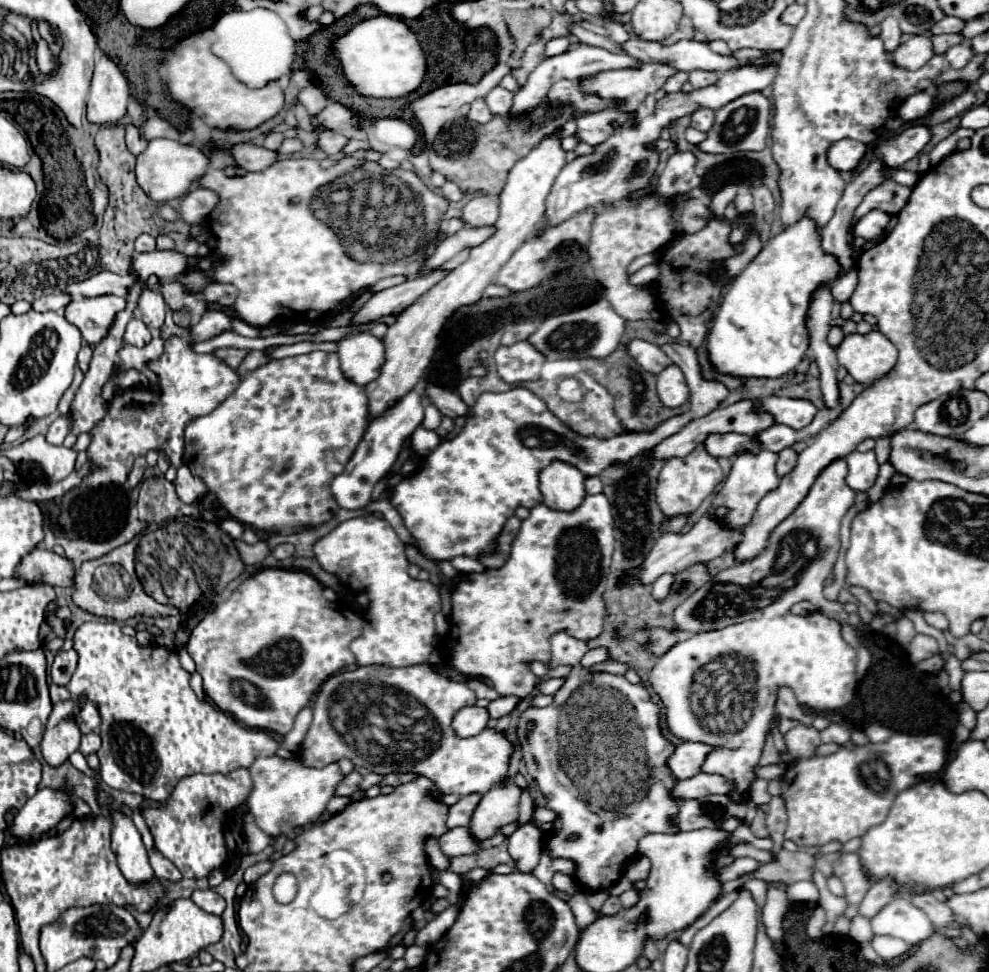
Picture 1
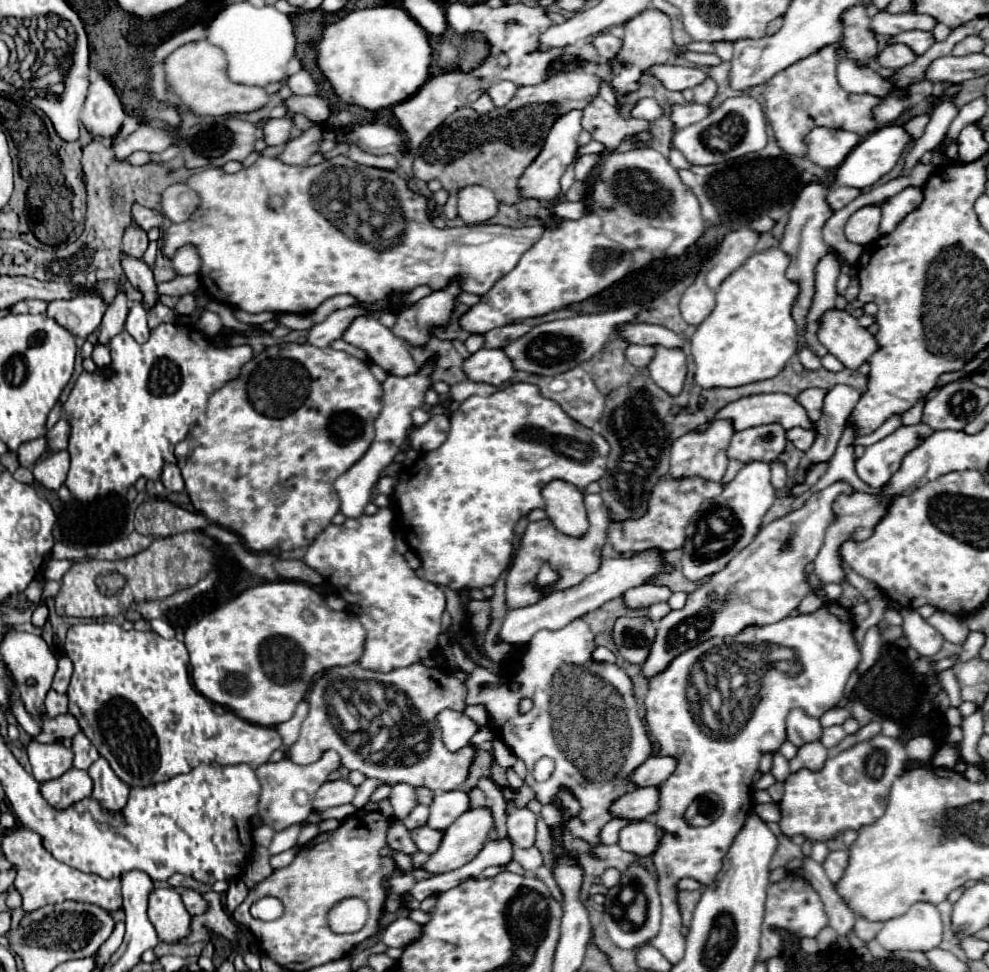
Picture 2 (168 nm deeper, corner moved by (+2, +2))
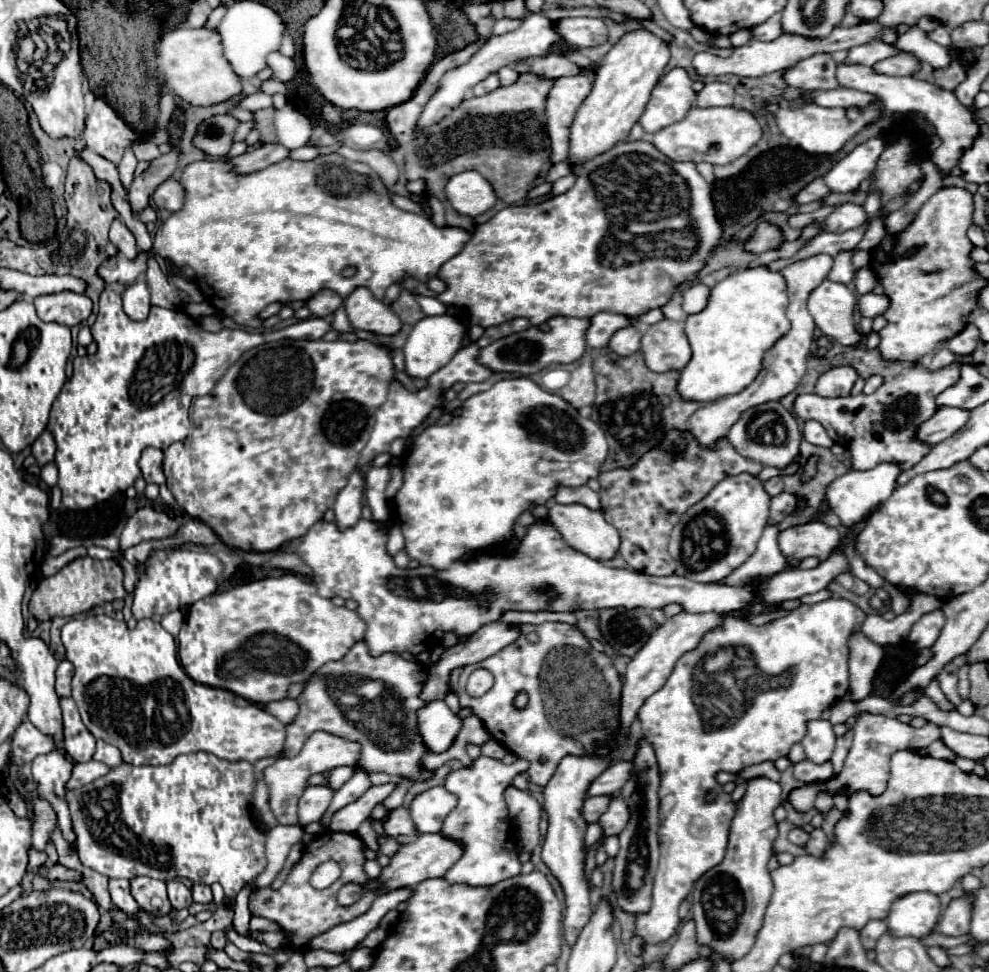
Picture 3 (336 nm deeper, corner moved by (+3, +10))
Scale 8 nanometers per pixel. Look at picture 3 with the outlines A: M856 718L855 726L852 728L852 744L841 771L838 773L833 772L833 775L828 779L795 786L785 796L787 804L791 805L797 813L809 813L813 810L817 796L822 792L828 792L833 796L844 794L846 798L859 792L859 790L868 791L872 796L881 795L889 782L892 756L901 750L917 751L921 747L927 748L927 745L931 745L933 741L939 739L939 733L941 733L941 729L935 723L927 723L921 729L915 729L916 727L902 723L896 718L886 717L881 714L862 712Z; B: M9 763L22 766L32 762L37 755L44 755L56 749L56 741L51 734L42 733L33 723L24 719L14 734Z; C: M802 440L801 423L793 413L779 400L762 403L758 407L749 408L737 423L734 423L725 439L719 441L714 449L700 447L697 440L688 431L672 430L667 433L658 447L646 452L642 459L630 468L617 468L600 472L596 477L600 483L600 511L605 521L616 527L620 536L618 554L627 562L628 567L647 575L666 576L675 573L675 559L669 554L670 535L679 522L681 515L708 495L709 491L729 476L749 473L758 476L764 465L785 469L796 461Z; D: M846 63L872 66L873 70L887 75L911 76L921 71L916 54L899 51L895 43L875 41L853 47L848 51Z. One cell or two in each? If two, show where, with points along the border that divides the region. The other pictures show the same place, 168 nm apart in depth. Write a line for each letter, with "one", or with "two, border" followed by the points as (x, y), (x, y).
A: one
B: one
C: two, border (726, 437), (726, 440), (741, 455), (763, 465)
D: two, border (901, 52), (882, 58), (871, 65)

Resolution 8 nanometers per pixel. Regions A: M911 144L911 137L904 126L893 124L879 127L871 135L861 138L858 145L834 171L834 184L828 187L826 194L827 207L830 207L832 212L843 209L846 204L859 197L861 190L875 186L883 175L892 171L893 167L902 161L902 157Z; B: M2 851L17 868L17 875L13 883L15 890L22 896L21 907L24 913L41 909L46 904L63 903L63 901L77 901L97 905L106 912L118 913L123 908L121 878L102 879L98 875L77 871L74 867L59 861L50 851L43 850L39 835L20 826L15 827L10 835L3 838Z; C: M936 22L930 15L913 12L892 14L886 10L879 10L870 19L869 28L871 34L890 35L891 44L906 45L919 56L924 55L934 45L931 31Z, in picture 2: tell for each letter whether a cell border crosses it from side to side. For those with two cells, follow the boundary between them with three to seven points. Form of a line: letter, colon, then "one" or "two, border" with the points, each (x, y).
A: two, border (833, 184), (851, 186), (860, 190)
B: one
C: two, border (930, 32), (911, 28), (892, 36)

